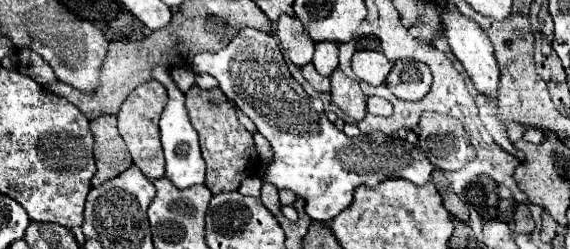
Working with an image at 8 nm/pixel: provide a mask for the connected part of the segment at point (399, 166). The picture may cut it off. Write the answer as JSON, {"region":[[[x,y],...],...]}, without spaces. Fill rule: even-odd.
{"region":[[[242,27],[224,49],[195,55],[191,69],[196,74],[212,75],[224,95],[230,97],[252,119],[258,133],[268,139],[272,159],[260,167],[260,177],[276,189],[282,189],[280,203],[292,205],[296,195],[304,197],[308,217],[320,225],[330,223],[350,207],[354,189],[360,185],[376,187],[386,179],[406,179],[414,185],[430,181],[434,167],[412,143],[378,131],[354,139],[338,131],[336,125],[328,121],[322,101],[310,97],[290,75],[278,39],[272,33]]]}

